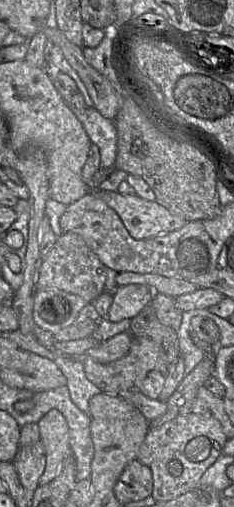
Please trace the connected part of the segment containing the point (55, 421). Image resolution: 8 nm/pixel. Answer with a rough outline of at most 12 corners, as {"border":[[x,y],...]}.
{"border":[[59,410],[37,424],[46,457],[39,485],[59,475],[72,450]]}

